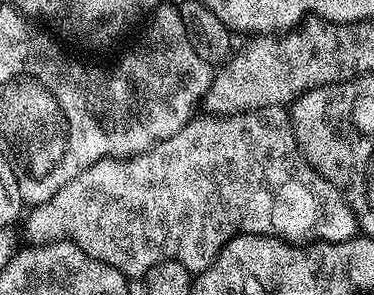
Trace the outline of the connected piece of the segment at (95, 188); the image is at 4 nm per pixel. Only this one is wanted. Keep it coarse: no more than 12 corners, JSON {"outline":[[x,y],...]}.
{"outline":[[285,108],[201,114],[32,205],[141,278],[325,228]]}

